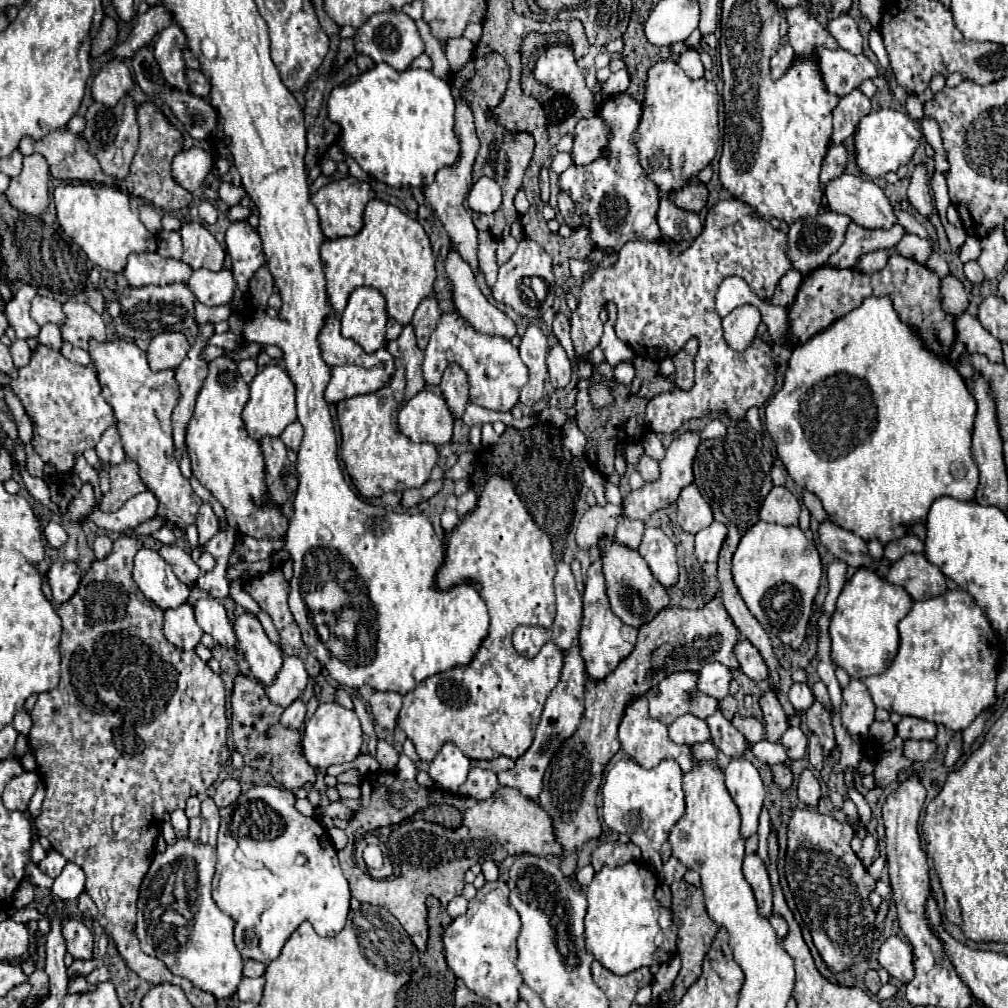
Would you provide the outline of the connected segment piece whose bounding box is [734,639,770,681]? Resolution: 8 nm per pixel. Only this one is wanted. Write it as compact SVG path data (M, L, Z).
M740 639L738 645L734 647L734 653L740 661L740 669L742 673L746 673L750 679L754 681L766 681L770 671L762 659L762 655L758 653L758 649L754 645L750 645L750 641Z

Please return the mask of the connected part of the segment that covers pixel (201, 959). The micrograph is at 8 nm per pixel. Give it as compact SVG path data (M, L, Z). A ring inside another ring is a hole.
M178 839L164 853L156 853L140 887L136 935L142 951L162 959L174 975L192 981L216 999L226 999L236 993L242 979L242 957L232 941L234 921L218 909L210 895L214 865L216 851L188 839Z

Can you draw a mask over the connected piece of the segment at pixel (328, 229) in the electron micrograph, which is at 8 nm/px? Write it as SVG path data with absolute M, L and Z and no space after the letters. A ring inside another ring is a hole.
M348 175L348 177L340 179L340 181L330 181L328 185L324 185L318 193L314 193L310 197L310 201L318 211L322 233L328 239L338 239L338 237L356 235L362 229L362 213L364 213L366 203L372 197L374 197L374 191L372 191L372 187L368 183L362 183L356 177Z

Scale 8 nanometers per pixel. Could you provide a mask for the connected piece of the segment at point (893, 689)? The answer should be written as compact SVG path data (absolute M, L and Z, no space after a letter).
M964 589L946 591L942 597L934 597L928 601L916 601L912 611L900 621L898 629L900 649L892 665L884 673L864 679L864 685L876 707L896 711L900 715L922 717L952 731L964 731L978 713L982 713L996 701L994 689L1002 661L1002 641L998 641L984 611Z

